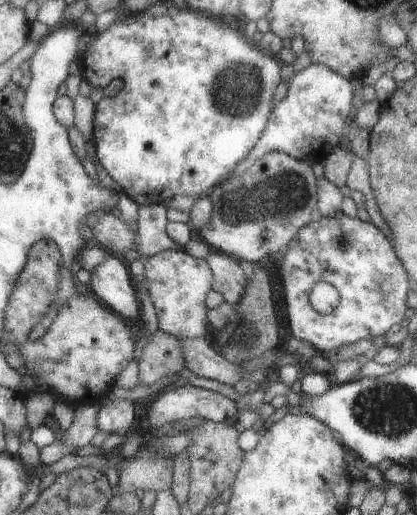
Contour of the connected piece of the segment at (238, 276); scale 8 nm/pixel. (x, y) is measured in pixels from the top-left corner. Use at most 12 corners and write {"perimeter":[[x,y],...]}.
{"perimeter":[[210,250],[205,261],[213,289],[238,304],[248,284],[248,266]]}

